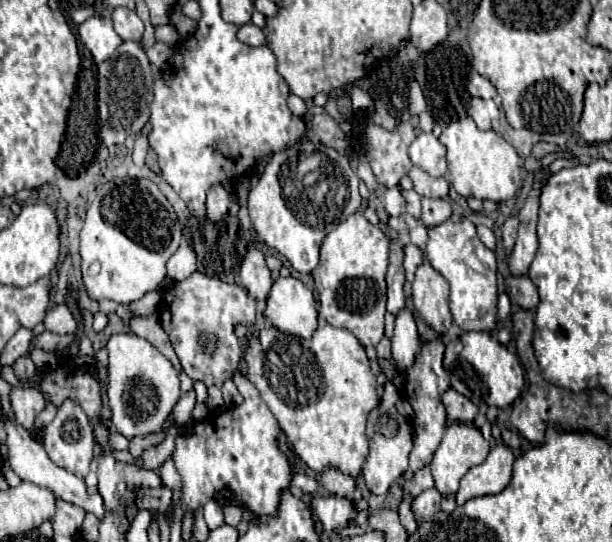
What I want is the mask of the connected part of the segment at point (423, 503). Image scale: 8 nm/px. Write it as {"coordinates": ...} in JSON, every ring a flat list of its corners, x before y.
{"coordinates":[[432,488,432,490,426,490,424,494,416,496,414,500,414,514,416,514,416,520,424,518,424,520,432,520,434,514,440,510,440,502,442,502,442,494]]}

